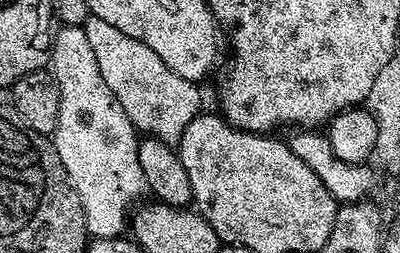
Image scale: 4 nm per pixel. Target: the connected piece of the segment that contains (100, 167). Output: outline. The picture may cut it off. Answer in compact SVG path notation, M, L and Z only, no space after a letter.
M60 26L54 32L51 40L49 71L55 77L55 84L59 87L61 97L59 120L53 132L53 142L61 157L61 165L65 165L65 173L69 177L71 186L78 190L81 197L87 234L91 237L122 236L129 227L131 203L138 204L147 191L145 173L141 171L141 161L137 157L140 136L126 115L125 109L121 107L120 101L117 101L117 97L109 89L108 82L101 77L96 54L89 45L84 26Z

